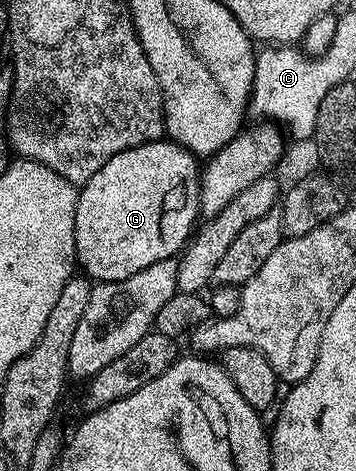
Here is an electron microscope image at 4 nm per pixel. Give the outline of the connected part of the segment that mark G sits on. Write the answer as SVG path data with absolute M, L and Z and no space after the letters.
M158 141L156 143L144 143L135 149L127 149L123 153L115 153L91 181L80 184L77 192L77 204L75 205L75 249L77 250L77 261L82 271L90 280L99 283L114 283L115 281L124 281L139 269L147 269L147 265L155 265L155 261L160 259L174 258L189 242L194 234L195 228L199 223L201 215L201 171L199 170L198 156L192 155L185 147L180 147L172 141Z

